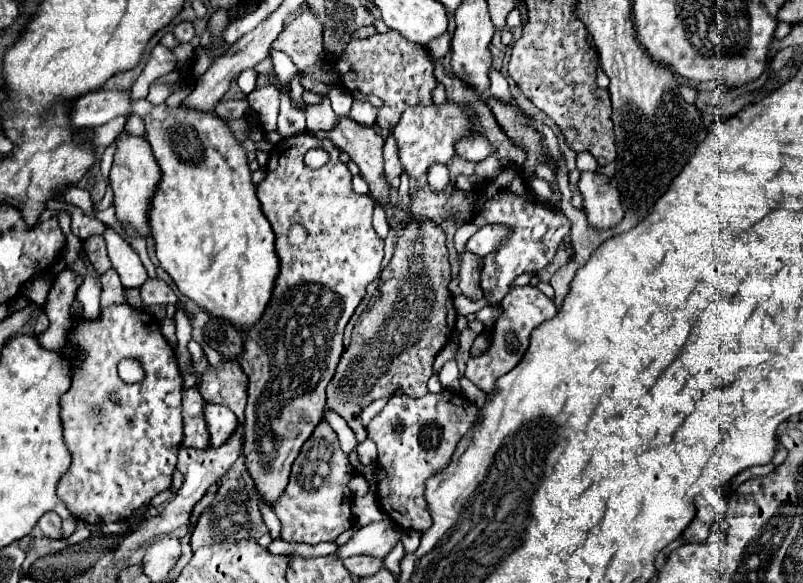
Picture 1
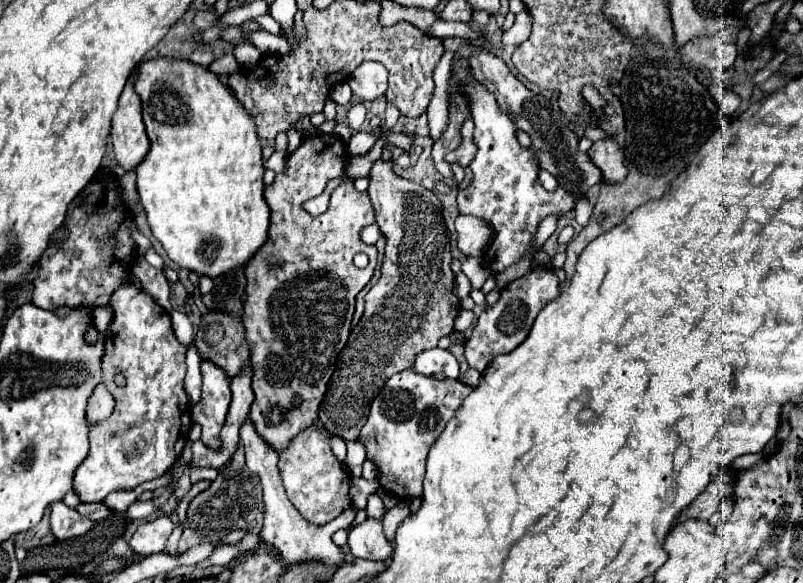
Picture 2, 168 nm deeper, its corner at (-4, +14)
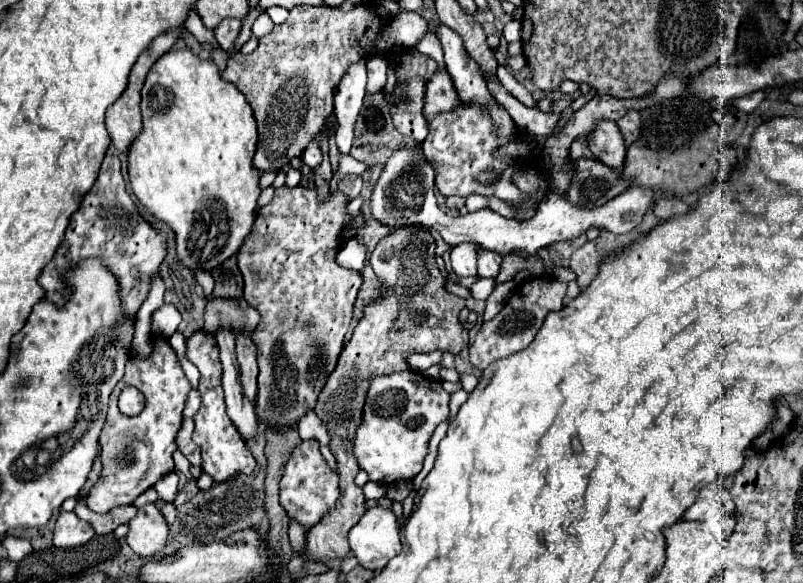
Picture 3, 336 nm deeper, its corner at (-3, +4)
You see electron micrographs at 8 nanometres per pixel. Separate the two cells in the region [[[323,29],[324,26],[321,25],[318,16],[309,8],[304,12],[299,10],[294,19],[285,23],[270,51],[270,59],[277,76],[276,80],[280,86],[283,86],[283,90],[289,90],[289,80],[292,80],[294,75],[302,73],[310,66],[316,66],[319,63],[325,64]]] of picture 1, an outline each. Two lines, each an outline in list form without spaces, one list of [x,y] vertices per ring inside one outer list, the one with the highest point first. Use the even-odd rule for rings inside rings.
[[[307,8],[304,12],[299,10],[294,19],[285,23],[272,45],[272,50],[288,54],[299,73],[310,66],[325,64],[323,29],[324,26],[311,9]]]
[[[276,49],[270,51],[270,59],[276,72],[276,80],[278,80],[280,86],[283,86],[283,90],[289,90],[289,80],[292,80],[291,78],[294,75],[299,74],[295,63],[291,61],[288,54]]]

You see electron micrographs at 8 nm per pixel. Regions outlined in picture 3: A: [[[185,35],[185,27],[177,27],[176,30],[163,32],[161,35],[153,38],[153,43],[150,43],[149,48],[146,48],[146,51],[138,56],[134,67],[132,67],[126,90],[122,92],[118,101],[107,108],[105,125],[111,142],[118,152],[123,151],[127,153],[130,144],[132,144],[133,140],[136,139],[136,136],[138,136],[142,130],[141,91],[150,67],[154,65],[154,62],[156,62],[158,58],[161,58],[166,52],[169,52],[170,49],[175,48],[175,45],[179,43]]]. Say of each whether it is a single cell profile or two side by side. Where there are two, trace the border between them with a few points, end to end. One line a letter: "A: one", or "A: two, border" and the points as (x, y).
A: one

